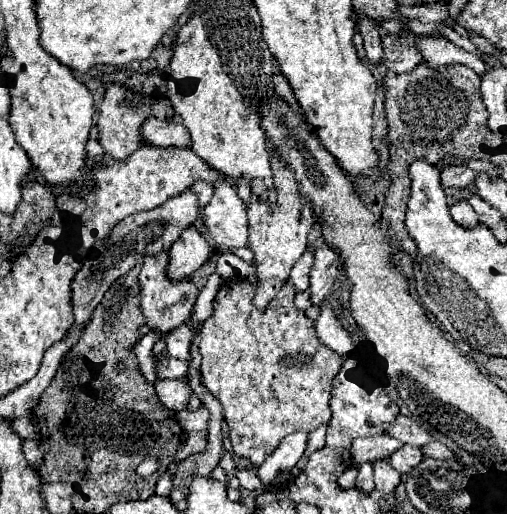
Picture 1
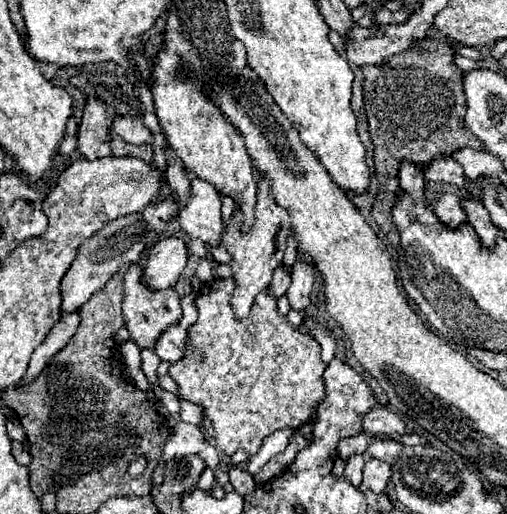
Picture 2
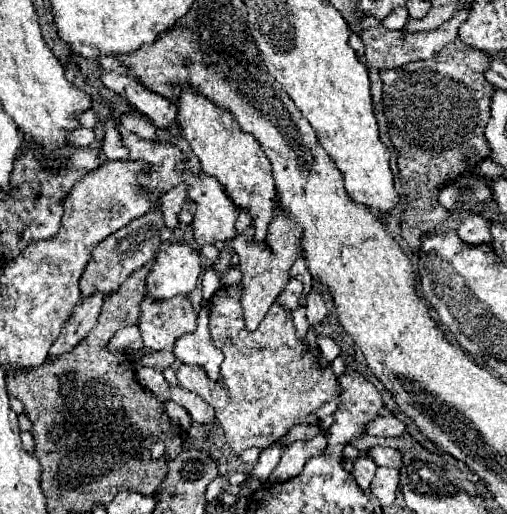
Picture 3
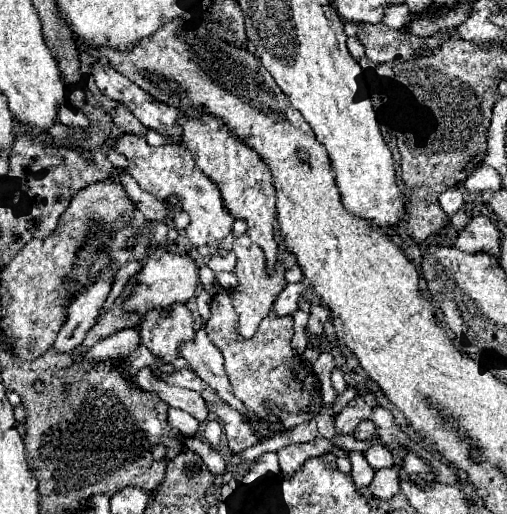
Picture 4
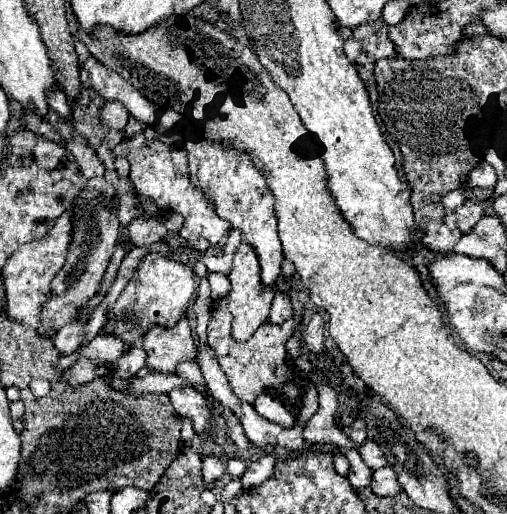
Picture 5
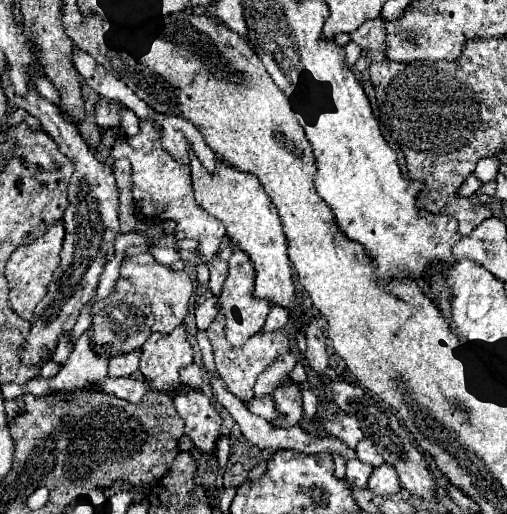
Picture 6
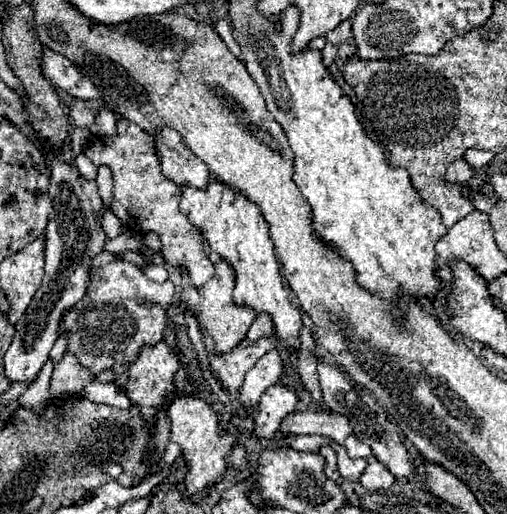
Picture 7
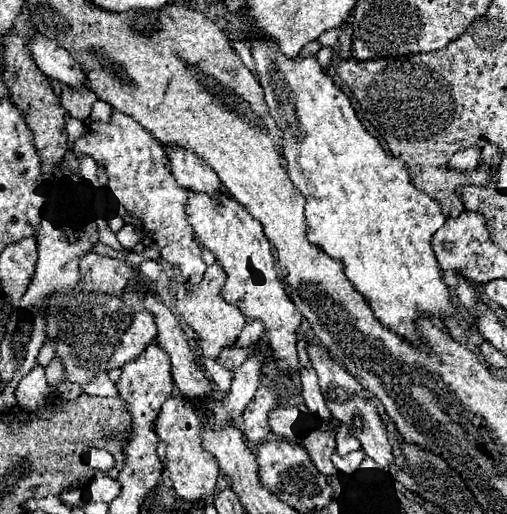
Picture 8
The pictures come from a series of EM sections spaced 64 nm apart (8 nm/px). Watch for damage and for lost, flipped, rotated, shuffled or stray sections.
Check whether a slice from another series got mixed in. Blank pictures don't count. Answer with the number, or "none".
none

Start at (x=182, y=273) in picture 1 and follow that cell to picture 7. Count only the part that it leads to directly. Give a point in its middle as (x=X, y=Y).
(x=123, y=309)

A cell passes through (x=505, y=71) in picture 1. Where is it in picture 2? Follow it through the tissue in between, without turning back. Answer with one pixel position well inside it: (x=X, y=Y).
(x=492, y=106)

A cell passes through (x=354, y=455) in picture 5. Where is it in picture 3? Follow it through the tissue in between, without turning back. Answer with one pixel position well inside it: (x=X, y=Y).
(x=364, y=468)

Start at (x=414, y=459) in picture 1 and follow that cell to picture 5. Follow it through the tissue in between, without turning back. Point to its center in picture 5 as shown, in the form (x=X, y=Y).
(x=372, y=454)

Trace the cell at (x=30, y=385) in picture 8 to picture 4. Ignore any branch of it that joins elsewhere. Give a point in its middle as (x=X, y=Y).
(x=83, y=313)

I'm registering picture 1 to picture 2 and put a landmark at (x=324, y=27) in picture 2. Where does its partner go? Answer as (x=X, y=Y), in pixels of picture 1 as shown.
(x=347, y=32)

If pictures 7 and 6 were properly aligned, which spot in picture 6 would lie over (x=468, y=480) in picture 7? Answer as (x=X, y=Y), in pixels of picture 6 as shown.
(x=474, y=487)

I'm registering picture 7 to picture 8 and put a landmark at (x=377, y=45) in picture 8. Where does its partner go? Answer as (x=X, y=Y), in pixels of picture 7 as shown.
(x=376, y=50)

